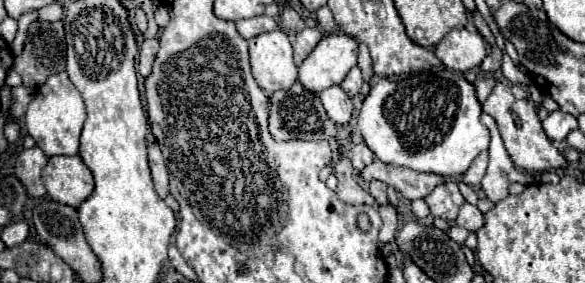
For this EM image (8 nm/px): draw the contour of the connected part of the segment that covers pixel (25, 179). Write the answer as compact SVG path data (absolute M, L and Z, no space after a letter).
M38 146L32 150L24 150L16 158L16 176L24 184L30 198L46 196L46 188L40 178L40 172L46 166L46 162L48 162L48 158L44 156L44 152L40 152Z

